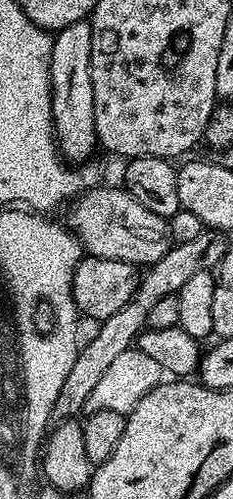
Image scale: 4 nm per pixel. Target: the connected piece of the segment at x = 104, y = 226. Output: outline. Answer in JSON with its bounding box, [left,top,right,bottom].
[66,187,170,267]

